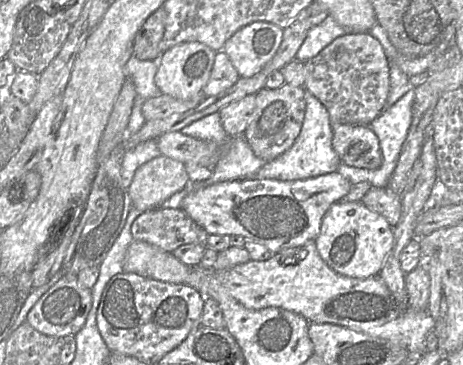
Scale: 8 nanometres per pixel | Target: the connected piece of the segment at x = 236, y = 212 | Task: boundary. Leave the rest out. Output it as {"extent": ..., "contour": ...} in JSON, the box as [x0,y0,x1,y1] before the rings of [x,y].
{"extent":[181,172,352,254],"contour":[[[338,172],[295,181],[233,180],[216,183],[188,193],[181,208],[209,235],[239,235],[267,247],[273,254],[288,248],[303,246],[309,240],[315,240],[321,228],[323,217],[336,202],[343,200],[352,184]]]}

